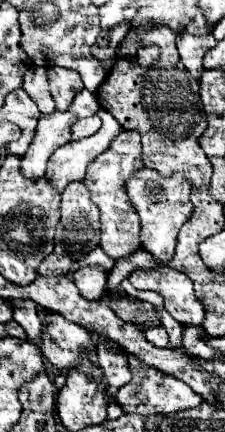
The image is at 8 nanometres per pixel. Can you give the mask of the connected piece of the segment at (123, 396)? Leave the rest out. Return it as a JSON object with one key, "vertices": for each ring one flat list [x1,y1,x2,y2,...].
{"vertices":[[128,354,128,362,130,362,130,370,132,370,132,380,116,392,116,400,120,402,120,406,124,406,124,412,142,414,142,416,150,414,150,412,172,414,172,412,196,408,196,406,200,406,200,402,204,402,204,398,200,398,200,394,192,392,192,388,188,388,178,378,172,378,172,376,164,374,162,370,156,370,154,366,144,366,144,362,140,362,136,358,136,354]]}

